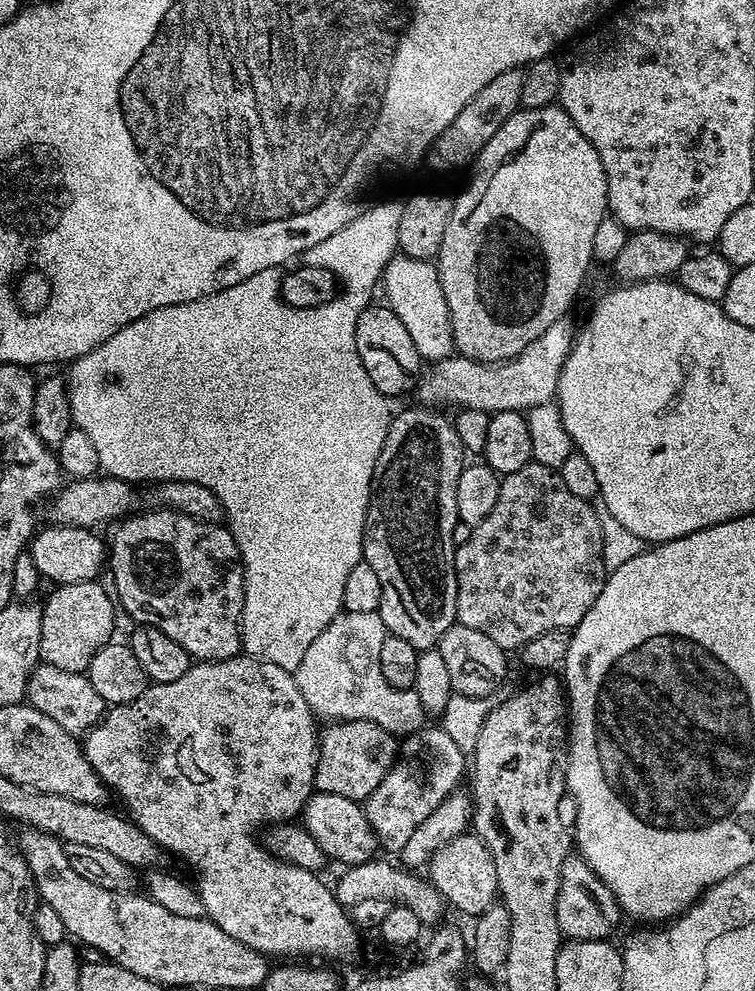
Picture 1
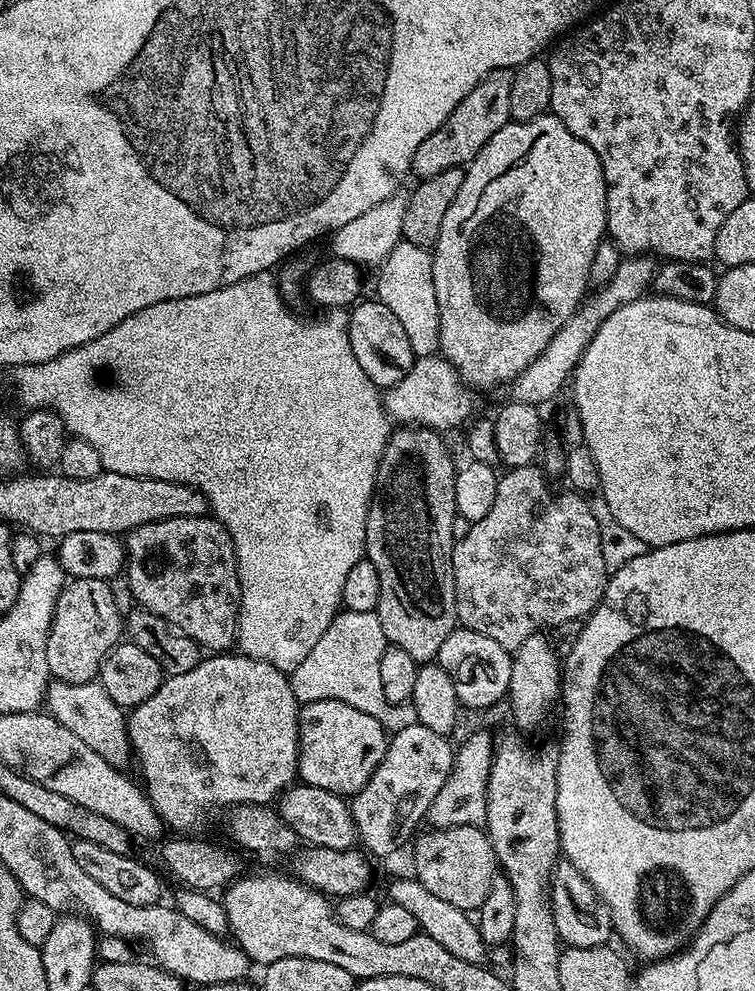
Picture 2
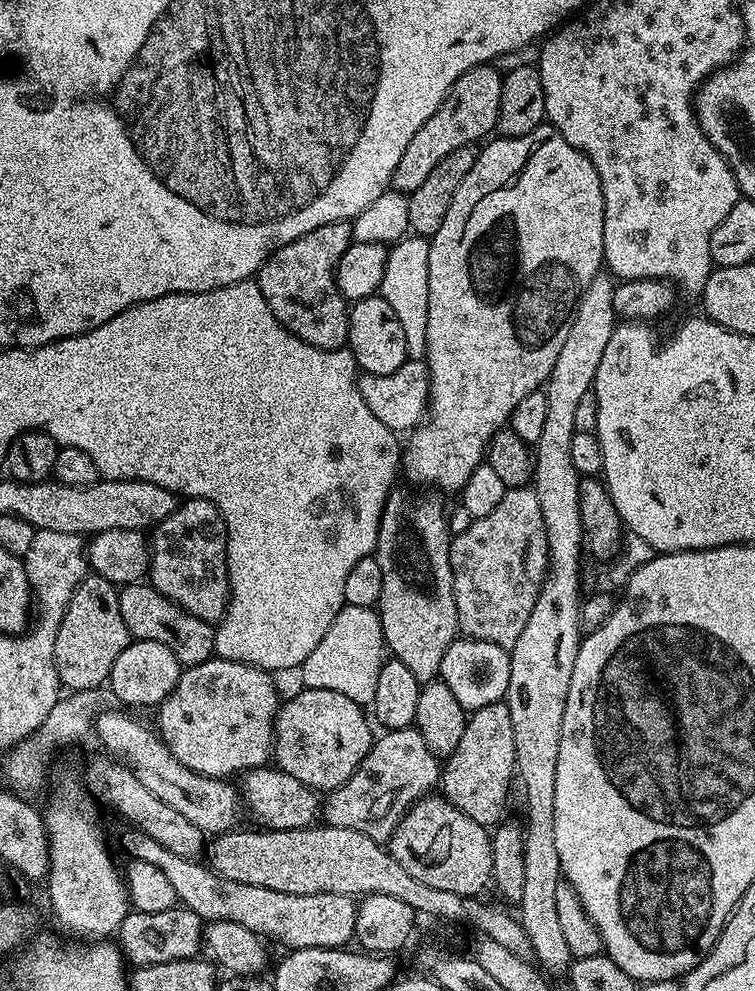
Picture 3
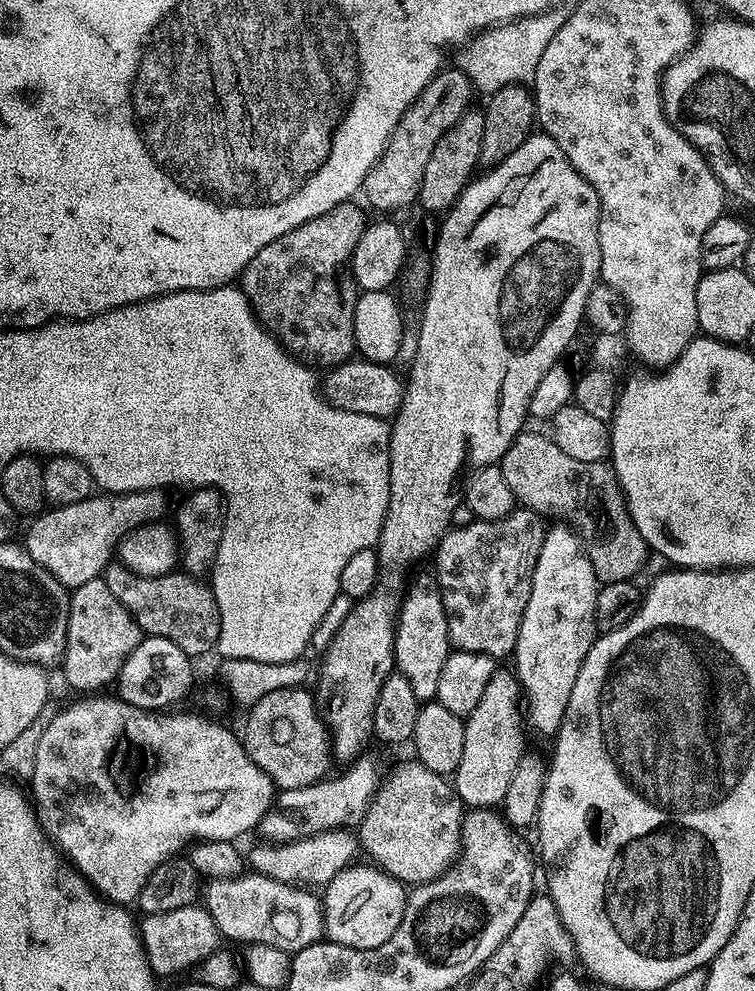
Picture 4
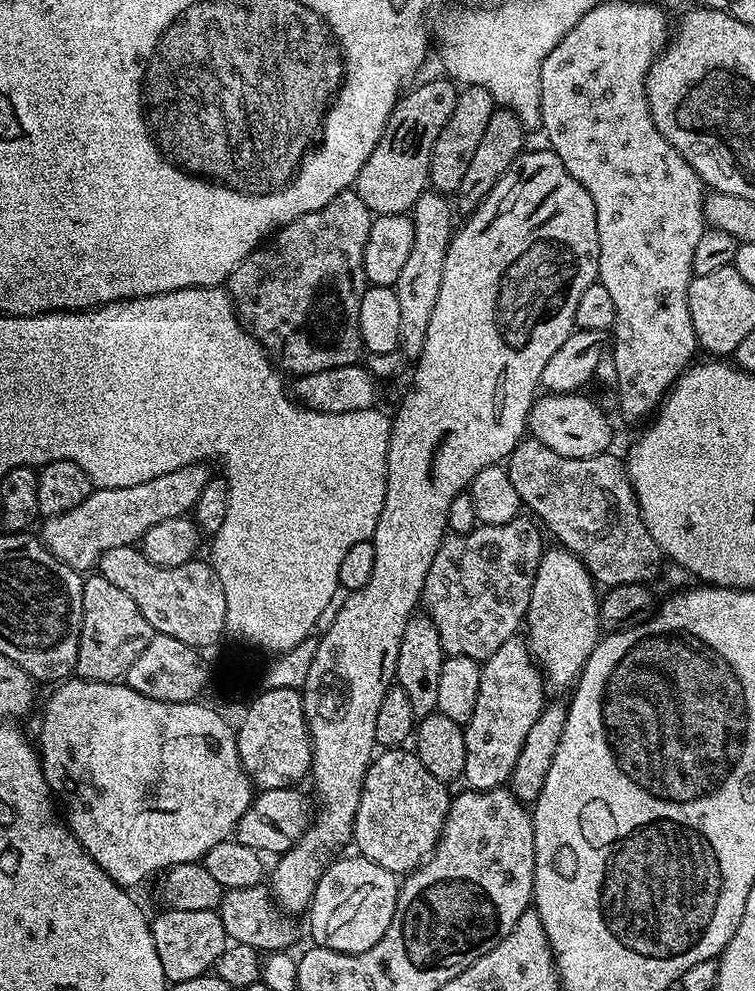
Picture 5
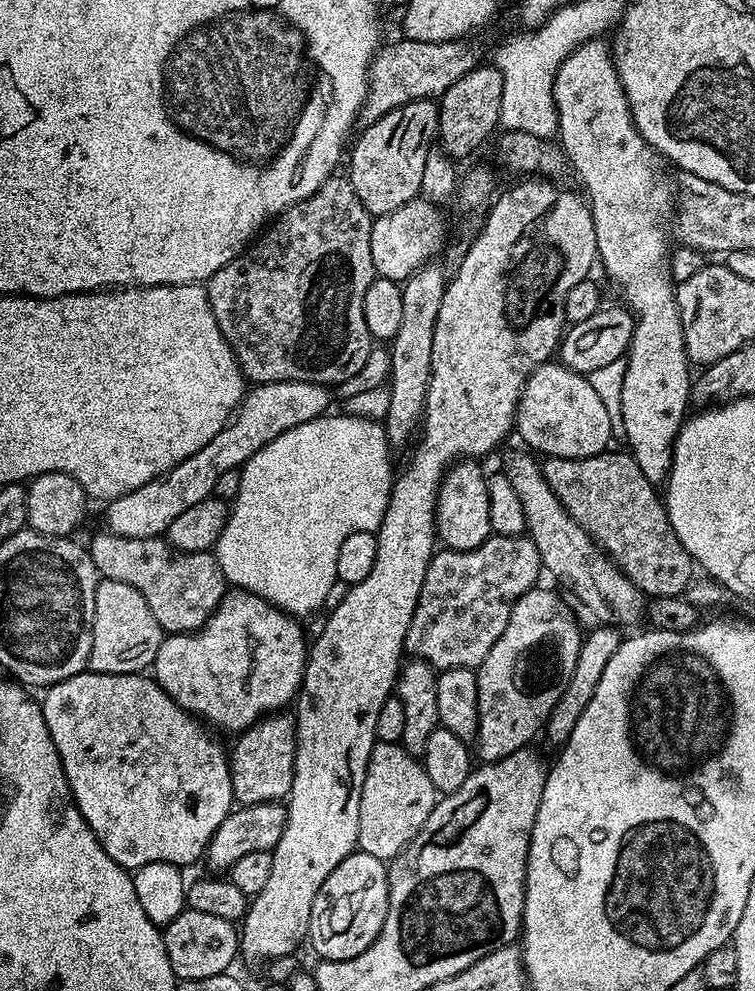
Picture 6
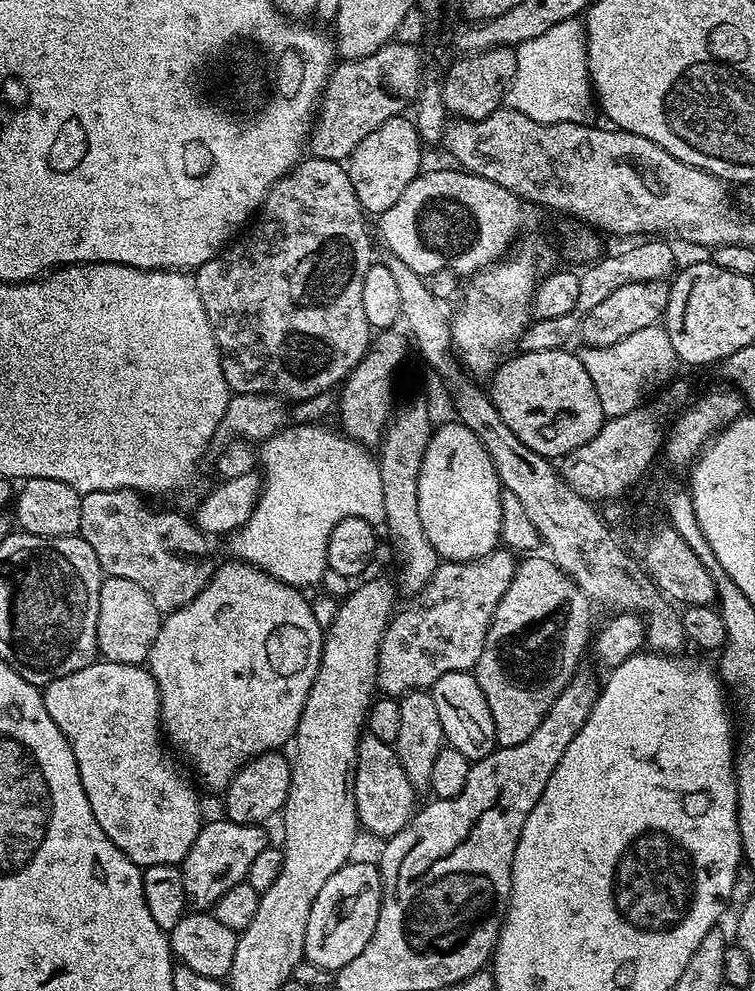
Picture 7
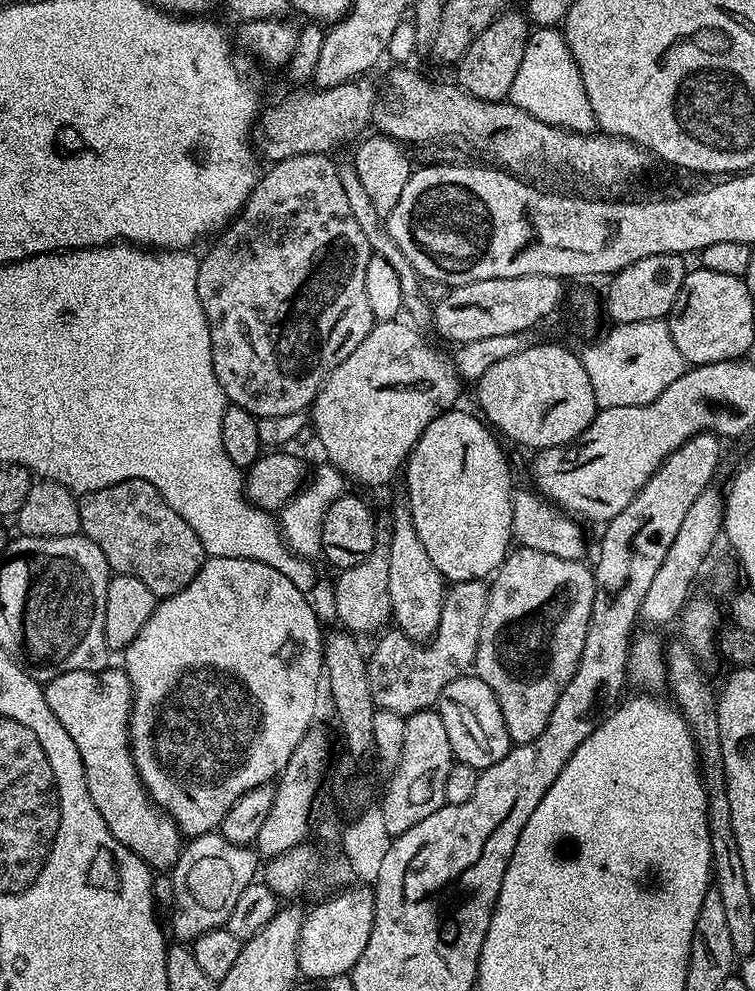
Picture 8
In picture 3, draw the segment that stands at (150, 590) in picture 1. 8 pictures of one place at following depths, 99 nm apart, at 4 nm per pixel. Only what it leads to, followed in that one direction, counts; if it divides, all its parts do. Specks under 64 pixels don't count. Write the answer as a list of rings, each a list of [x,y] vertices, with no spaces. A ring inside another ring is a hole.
[[[188,498],[177,503],[176,509],[150,536],[148,576],[152,587],[170,598],[194,618],[209,622],[224,619],[228,610],[228,535],[222,514],[210,500]]]

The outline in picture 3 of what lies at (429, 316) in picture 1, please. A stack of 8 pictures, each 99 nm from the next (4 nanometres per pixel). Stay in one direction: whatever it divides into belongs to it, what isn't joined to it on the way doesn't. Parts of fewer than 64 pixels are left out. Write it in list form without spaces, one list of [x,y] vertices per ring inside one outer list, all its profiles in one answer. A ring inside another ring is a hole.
[[[408,234],[388,248],[386,274],[382,274],[379,295],[383,296],[386,302],[390,302],[394,314],[400,316],[402,330],[406,333],[409,357],[424,360],[426,318],[430,310],[430,250],[425,237]]]

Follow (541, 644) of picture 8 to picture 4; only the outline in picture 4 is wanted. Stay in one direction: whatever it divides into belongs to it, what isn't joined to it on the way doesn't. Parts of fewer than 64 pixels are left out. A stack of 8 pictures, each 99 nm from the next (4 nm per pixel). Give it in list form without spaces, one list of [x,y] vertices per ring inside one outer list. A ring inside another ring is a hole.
[[[498,670],[486,682],[482,702],[464,720],[466,742],[462,742],[462,762],[454,773],[454,787],[462,803],[472,810],[492,810],[503,805],[510,778],[518,762],[526,755],[524,748],[526,720],[522,715],[520,684],[511,671]]]

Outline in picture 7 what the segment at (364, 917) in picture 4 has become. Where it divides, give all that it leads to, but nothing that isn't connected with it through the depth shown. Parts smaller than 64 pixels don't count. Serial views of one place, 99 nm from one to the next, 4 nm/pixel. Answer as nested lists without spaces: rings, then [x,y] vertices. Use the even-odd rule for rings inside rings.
[[[356,863],[343,864],[334,874],[330,874],[326,886],[322,886],[318,898],[314,898],[314,906],[310,906],[310,922],[306,922],[304,960],[332,973],[339,972],[342,966],[346,966],[346,962],[358,958],[358,954],[362,954],[362,950],[366,950],[366,942],[370,942],[370,938],[374,934],[374,926],[378,922],[380,913],[380,903],[384,893],[384,887],[380,881],[380,869],[375,863]]]

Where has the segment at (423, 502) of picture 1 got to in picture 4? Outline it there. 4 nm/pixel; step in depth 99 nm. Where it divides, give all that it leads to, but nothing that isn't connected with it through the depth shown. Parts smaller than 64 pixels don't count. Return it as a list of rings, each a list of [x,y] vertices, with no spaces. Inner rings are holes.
[[[435,575],[420,576],[408,588],[408,593],[403,593],[398,604],[396,614],[396,637],[394,638],[394,654],[396,662],[395,671],[400,672],[410,682],[414,694],[421,702],[432,702],[438,694],[438,678],[442,678],[442,666],[446,666],[446,658],[450,651],[448,638],[448,615],[444,609],[444,595],[440,592],[440,585]]]

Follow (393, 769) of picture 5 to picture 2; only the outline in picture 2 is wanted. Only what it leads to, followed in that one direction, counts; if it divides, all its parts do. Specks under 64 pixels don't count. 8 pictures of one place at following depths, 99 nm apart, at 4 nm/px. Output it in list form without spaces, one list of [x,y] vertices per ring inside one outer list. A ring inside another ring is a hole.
[[[458,826],[457,828],[432,828],[425,836],[417,835],[415,879],[430,890],[430,894],[438,894],[442,902],[450,902],[450,906],[458,906],[462,911],[471,913],[486,902],[486,894],[490,894],[490,882],[498,874],[496,855],[488,840],[488,833],[483,827]]]

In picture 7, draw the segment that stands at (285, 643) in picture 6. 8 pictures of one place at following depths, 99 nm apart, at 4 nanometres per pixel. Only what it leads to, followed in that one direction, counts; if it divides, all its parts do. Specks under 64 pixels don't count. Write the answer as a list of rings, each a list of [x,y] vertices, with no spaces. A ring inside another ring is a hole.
[[[235,558],[229,559],[229,564],[217,567],[212,573],[210,582],[186,606],[176,612],[169,612],[160,621],[158,638],[154,638],[154,646],[150,650],[146,667],[152,673],[154,682],[160,691],[160,722],[163,735],[167,743],[172,744],[188,759],[190,767],[196,771],[195,779],[201,785],[205,784],[210,791],[216,794],[223,793],[228,783],[238,774],[238,770],[249,760],[262,755],[263,752],[274,752],[283,749],[284,743],[291,741],[296,734],[296,727],[302,718],[302,710],[306,706],[306,698],[310,694],[310,686],[320,669],[320,651],[324,648],[325,633],[322,624],[316,621],[316,612],[308,605],[308,600],[303,591],[276,580],[269,572],[255,568],[252,564],[245,564]]]

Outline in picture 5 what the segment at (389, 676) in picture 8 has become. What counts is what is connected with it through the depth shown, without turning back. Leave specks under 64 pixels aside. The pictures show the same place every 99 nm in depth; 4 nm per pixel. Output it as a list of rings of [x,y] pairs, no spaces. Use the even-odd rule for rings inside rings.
[[[517,518],[502,526],[480,524],[468,532],[445,535],[434,562],[430,562],[430,574],[426,574],[422,597],[423,611],[438,630],[445,657],[465,656],[471,660],[486,661],[494,650],[498,650],[498,646],[502,646],[502,642],[521,631],[528,615],[540,557],[546,548],[546,544],[540,541],[541,529],[537,521],[524,519]]]

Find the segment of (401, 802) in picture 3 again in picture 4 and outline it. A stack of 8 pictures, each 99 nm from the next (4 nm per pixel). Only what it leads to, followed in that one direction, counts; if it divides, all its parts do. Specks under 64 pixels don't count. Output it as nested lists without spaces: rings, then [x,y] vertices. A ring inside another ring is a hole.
[[[360,756],[341,776],[333,775],[301,788],[286,788],[279,793],[278,804],[289,808],[292,812],[300,815],[283,816],[279,810],[273,811],[264,817],[262,829],[265,837],[275,838],[277,841],[299,840],[301,836],[313,836],[319,832],[334,832],[337,830],[352,830],[364,821],[376,792],[382,787],[380,780],[380,768],[372,756]],[[333,779],[333,780],[332,780]]]

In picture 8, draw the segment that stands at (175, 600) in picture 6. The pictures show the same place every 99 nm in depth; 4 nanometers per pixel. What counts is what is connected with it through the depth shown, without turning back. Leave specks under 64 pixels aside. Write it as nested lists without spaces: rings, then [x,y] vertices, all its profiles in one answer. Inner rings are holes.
[[[127,480],[79,497],[80,532],[102,550],[109,569],[146,582],[158,597],[173,596],[190,583],[204,564],[203,542],[194,530],[145,480]]]

